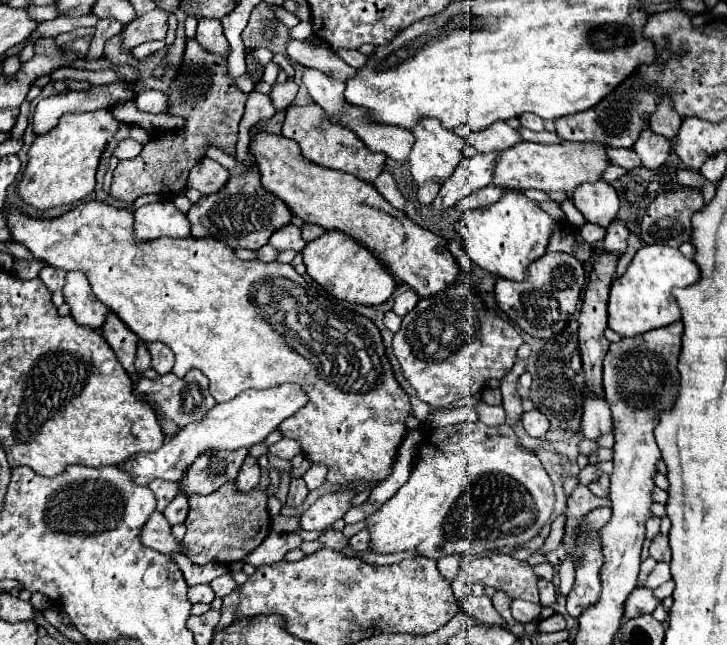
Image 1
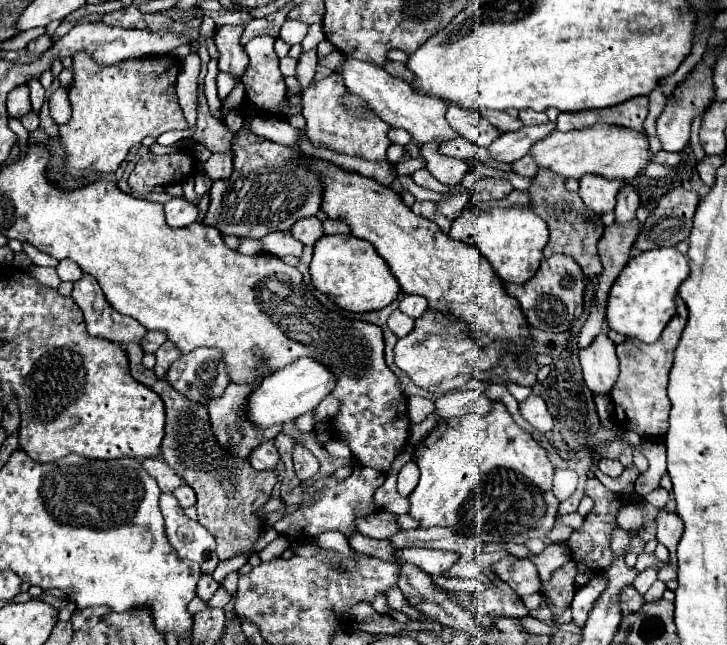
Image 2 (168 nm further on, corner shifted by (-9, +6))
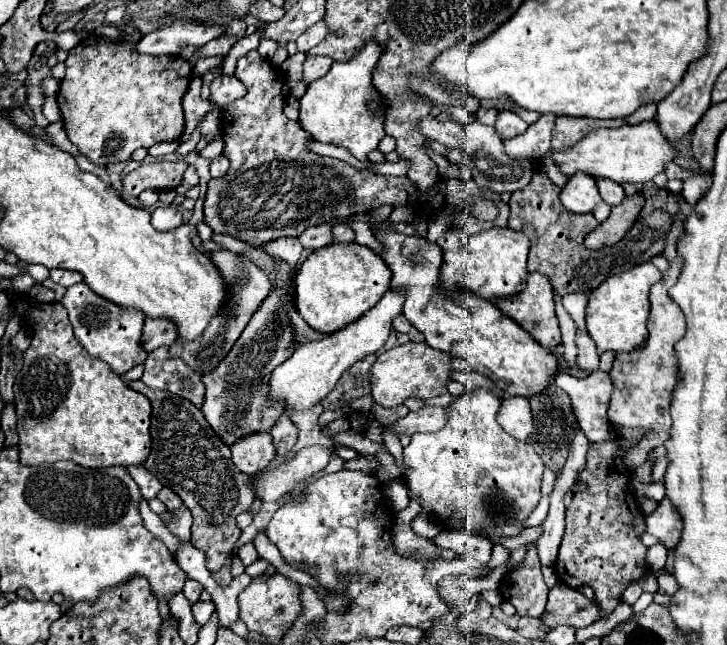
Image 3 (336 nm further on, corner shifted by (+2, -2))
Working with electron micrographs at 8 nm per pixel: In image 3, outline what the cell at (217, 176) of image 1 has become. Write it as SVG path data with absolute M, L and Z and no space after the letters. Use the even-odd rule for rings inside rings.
M219 156L211 160L211 178L221 178L229 168L229 160L225 156Z

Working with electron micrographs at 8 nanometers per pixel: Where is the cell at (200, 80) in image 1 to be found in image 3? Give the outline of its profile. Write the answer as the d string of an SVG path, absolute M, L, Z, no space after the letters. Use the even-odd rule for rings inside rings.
M151 162L141 164L133 172L129 172L123 180L123 188L129 196L139 196L143 190L167 190L177 188L181 184L185 162Z

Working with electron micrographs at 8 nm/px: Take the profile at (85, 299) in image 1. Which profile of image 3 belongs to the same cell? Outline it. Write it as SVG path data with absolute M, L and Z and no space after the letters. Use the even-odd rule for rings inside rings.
M85 282L67 288L61 304L67 308L71 326L83 348L91 356L105 360L117 374L125 374L129 368L145 362L147 354L139 346L141 328L145 320L141 312L133 312L133 308L117 308L115 304L109 304L109 300L97 296Z

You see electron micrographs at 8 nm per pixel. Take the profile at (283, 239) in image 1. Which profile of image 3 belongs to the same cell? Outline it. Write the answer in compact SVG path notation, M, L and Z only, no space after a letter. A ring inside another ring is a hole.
M319 224L319 226L313 226L313 228L307 228L301 236L299 236L299 242L303 244L303 248L307 250L317 250L317 248L323 248L327 244L331 244L331 226L329 224Z

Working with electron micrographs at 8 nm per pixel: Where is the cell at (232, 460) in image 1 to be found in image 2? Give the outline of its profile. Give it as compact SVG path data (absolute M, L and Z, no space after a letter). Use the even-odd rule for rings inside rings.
M254 380L250 384L228 384L224 394L218 396L216 400L208 402L208 410L210 410L210 422L212 422L212 432L216 434L218 442L228 448L228 452L232 456L240 456L240 458L248 458L248 454L260 446L266 440L272 440L282 426L276 424L276 428L264 428L264 432L256 432L256 428L252 428L252 424L248 424L248 420L244 420L244 416L240 416L240 408L244 408L244 400L248 400L248 396L252 394L252 388L258 388L260 380Z

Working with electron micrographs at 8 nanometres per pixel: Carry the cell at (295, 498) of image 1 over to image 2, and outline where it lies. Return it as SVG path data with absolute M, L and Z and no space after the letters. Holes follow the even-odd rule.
M294 442L294 450L292 450L292 458L294 458L294 468L296 468L296 476L300 480L308 480L312 478L318 468L320 468L320 462L318 458L302 444L302 442Z

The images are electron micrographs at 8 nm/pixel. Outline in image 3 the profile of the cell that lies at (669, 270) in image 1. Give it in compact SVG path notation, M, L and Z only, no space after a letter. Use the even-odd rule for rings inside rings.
M643 262L627 272L609 276L599 288L595 288L589 294L589 306L587 306L587 330L589 336L595 340L599 354L605 350L613 352L631 352L633 348L639 348L645 344L649 330L649 290L653 284L657 284L663 278L661 270L653 262Z

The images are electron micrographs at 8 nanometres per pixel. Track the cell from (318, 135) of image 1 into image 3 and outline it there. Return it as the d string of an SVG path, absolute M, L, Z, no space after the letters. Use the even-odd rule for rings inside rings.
M367 42L351 62L335 62L323 78L311 82L299 100L299 122L309 136L317 142L343 146L361 162L367 162L367 154L375 150L379 140L385 136L383 118L371 116L367 110L367 98L377 96L371 84L371 72L379 60L379 54L381 48L375 42Z

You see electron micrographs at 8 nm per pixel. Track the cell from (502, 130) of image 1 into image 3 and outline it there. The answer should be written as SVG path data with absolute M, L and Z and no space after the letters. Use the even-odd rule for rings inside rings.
M427 116L427 120L421 120L419 128L421 128L425 138L437 140L447 148L463 148L465 140L467 140L465 128L453 120L443 122L443 120L437 120L433 116Z

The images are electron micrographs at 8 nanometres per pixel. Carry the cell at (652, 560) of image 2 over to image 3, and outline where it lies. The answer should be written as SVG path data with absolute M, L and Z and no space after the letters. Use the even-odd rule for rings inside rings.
M659 572L657 574L657 582L659 582L659 588L665 592L665 594L675 594L677 592L677 588L679 588L679 584L677 584L677 580L669 574L669 572Z

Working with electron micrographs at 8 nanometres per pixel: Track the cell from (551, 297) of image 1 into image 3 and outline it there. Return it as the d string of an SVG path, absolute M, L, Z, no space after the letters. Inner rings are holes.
M531 272L527 278L527 286L523 292L507 296L507 298L497 298L495 306L509 318L513 318L525 332L529 332L543 348L553 348L561 344L561 330L559 330L559 320L555 314L555 300L553 300L553 284L545 274Z

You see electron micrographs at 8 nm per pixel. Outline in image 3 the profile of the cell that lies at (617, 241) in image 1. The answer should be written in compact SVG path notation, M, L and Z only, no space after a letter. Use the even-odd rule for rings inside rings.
M597 180L597 186L599 186L599 192L601 192L601 198L609 206L617 206L617 204L623 202L623 198L625 198L623 188L619 184L613 184L613 180Z

